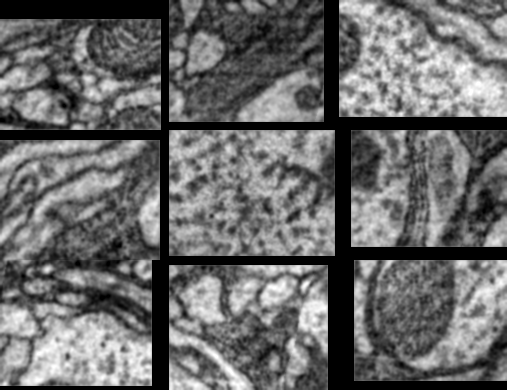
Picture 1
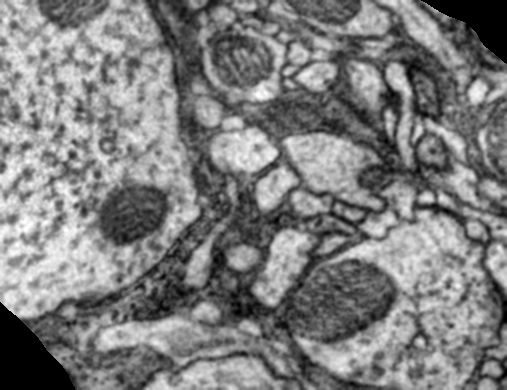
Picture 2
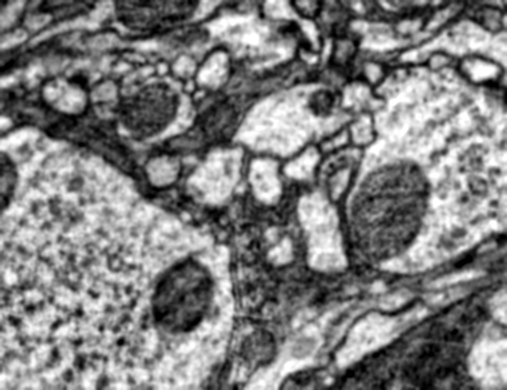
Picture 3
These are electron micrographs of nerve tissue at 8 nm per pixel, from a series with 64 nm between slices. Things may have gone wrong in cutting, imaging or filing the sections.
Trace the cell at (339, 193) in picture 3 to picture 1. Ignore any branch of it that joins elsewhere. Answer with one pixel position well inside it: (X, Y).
(368, 264)

